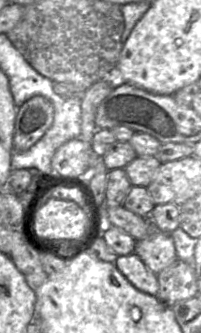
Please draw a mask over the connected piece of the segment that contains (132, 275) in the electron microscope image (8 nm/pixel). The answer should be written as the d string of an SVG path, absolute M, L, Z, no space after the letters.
M137 254L118 256L114 264L136 289L157 296L159 289L157 274L152 272Z

